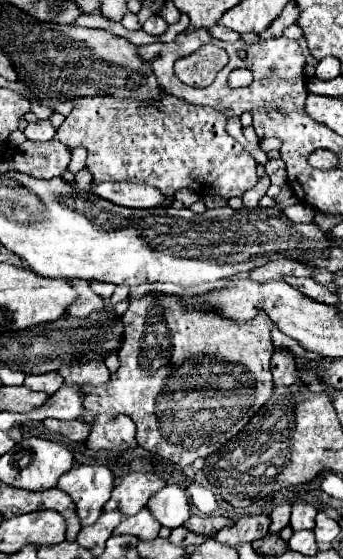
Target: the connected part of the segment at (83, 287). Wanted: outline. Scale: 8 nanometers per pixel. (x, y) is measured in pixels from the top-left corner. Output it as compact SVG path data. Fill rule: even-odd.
M72 279L69 282L76 288L78 296L77 300L67 308L67 314L71 316L79 316L85 318L95 310L103 310L105 308L105 300L99 298L90 286L89 282L82 279Z

